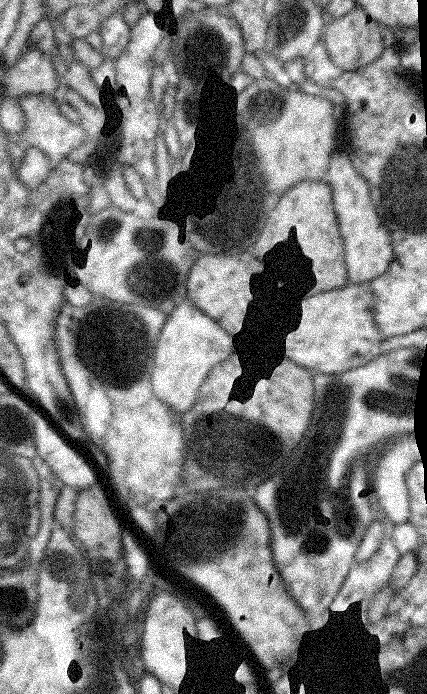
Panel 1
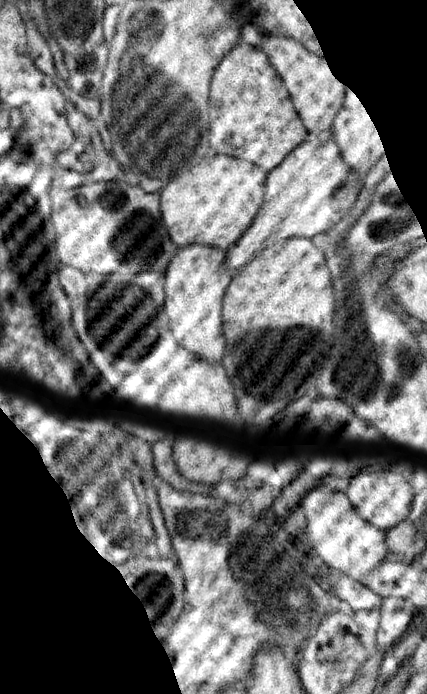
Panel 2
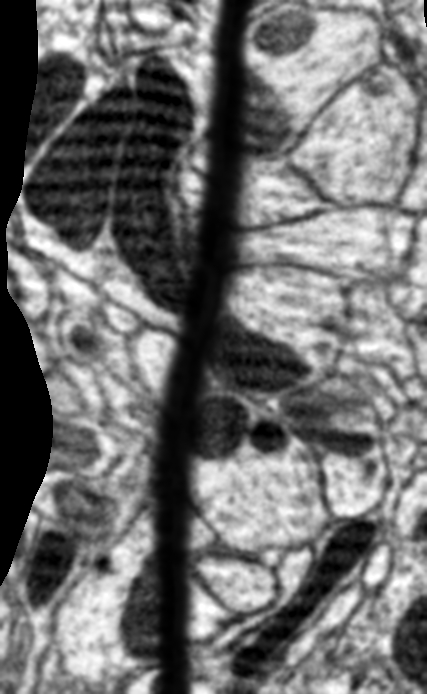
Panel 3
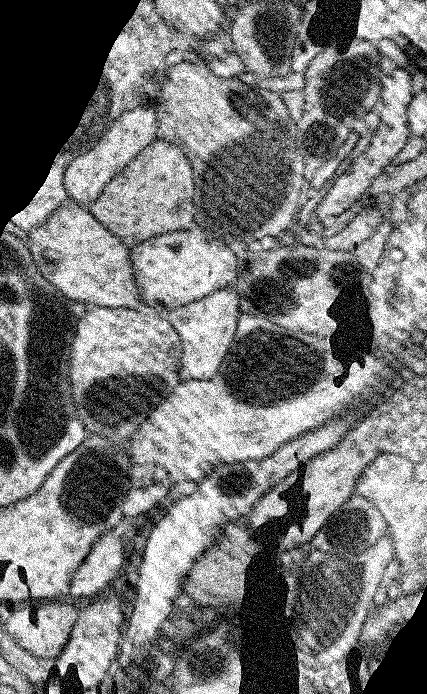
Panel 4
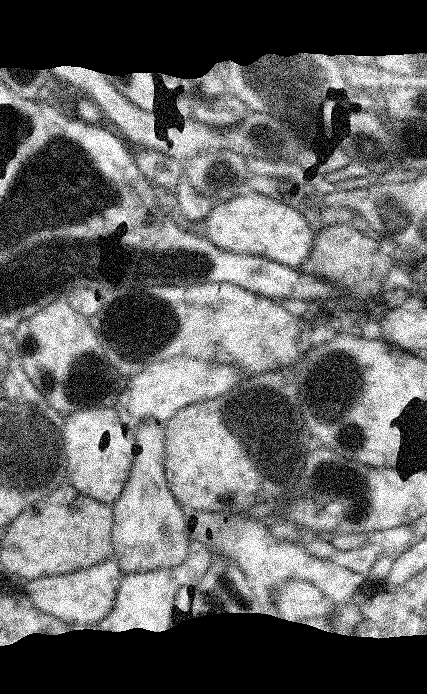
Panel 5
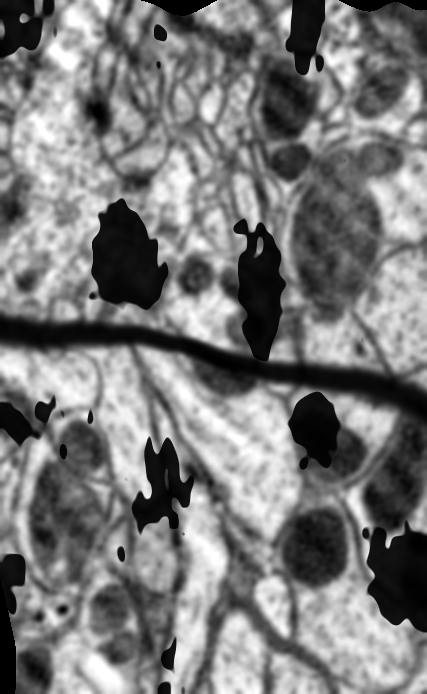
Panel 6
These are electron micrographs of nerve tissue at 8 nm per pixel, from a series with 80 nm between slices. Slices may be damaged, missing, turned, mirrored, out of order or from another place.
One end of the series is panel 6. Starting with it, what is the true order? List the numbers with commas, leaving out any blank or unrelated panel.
6, 4, 1, 2, 5, 3

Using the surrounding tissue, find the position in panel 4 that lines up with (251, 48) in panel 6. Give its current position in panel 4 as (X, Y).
(406, 53)

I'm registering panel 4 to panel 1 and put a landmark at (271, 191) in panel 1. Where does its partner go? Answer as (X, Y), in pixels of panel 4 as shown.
(204, 168)

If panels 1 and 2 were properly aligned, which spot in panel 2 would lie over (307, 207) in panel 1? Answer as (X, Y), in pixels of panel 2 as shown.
(241, 81)

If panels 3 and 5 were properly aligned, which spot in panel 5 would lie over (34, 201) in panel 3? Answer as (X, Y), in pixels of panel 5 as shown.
(66, 136)

